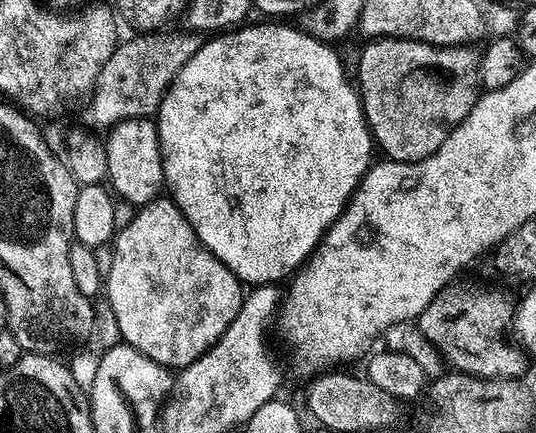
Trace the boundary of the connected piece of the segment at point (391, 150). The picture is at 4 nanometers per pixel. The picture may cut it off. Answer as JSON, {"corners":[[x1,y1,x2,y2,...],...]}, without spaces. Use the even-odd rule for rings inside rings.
{"corners":[[383,37,373,39,368,42,369,46,361,53,361,58,357,61,357,81,359,86,359,96,361,99,361,107,365,110,365,119,369,126,369,132,375,142,376,148,381,149,386,158,390,161,422,161,433,154,434,148,443,143,443,139,447,139,447,135,452,129,464,119,471,111,471,107,475,107,479,96,478,86,481,84,481,76,479,75,479,67,481,66,481,53,473,50,472,44,463,45,428,45,426,41,410,41,408,39,398,39,396,37],[397,125,401,128,401,141,405,145,397,145]]}

